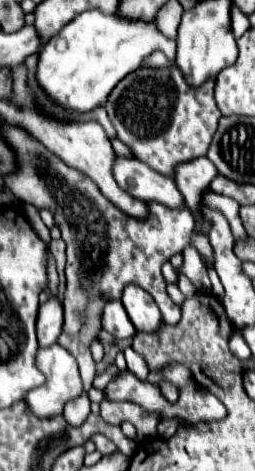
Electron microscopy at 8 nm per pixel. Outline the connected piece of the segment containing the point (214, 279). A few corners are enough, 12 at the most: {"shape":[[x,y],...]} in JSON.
{"shape":[[214,267],[207,272],[212,285],[211,293],[221,299],[224,288]]}

